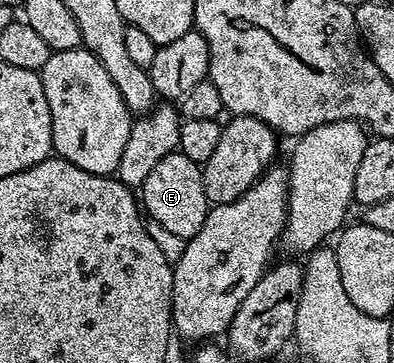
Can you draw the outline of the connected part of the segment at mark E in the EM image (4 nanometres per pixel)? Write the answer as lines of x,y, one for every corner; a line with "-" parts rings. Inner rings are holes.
178,152
165,156
165,160
160,160
153,172
149,172
141,187
141,206
150,221
161,224
161,228
173,232
173,236
181,236
184,240
197,236
209,209
202,165

